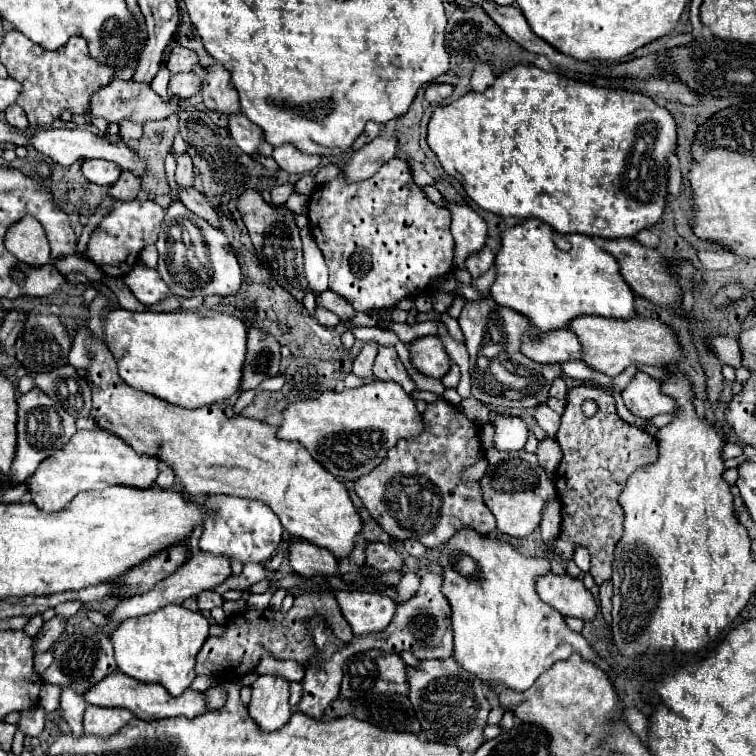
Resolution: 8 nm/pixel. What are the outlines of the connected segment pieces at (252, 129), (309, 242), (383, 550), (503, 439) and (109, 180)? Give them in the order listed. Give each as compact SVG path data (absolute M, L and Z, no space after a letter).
M237 112L237 114L229 114L227 116L229 120L229 132L233 136L233 140L237 142L237 146L251 154L257 150L259 144L263 144L263 138L261 138L261 128L257 128L251 120L245 118L245 114Z
M309 228L301 230L301 240L303 240L303 256L305 256L305 278L311 288L315 288L317 292L325 292L329 288L327 266Z
M369 544L367 552L367 566L371 566L375 572L401 572L403 570L403 558L391 544Z
M499 416L495 422L495 448L505 452L523 450L527 442L527 426L521 418L515 416Z
M85 160L81 170L89 182L101 184L101 186L113 186L123 172L121 166L107 160Z

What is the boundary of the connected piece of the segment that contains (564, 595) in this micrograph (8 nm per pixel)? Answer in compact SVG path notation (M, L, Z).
M547 572L537 578L537 594L539 598L559 610L563 616L575 616L581 620L593 620L597 614L597 604L593 594L583 586L581 580L571 578L567 574L557 576Z

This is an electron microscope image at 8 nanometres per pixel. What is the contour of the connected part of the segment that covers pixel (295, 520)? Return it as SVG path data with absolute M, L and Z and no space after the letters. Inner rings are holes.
M81 326L73 340L69 364L75 368L85 368L89 372L89 386L93 394L91 416L97 420L97 426L101 430L113 432L115 436L121 436L121 440L133 446L135 452L151 456L155 454L161 462L169 464L191 496L201 498L209 494L231 494L265 502L279 516L283 528L293 538L303 538L307 542L313 542L315 546L327 548L337 560L343 560L353 552L355 536L363 530L363 520L355 510L353 502L349 500L345 484L333 478L325 468L321 468L321 464L317 464L301 444L279 440L275 436L275 426L245 416L227 418L219 404L211 404L197 410L185 410L153 394L145 394L127 386L117 374L117 362L109 354L107 344L103 340L93 340L87 332L87 326Z

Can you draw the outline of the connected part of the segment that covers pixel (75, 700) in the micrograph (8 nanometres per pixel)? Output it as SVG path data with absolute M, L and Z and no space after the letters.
M61 688L59 702L61 702L61 714L71 726L71 732L75 736L81 736L83 734L83 712L87 708L87 702L83 700L83 696L77 696L77 692L73 692L71 688Z

